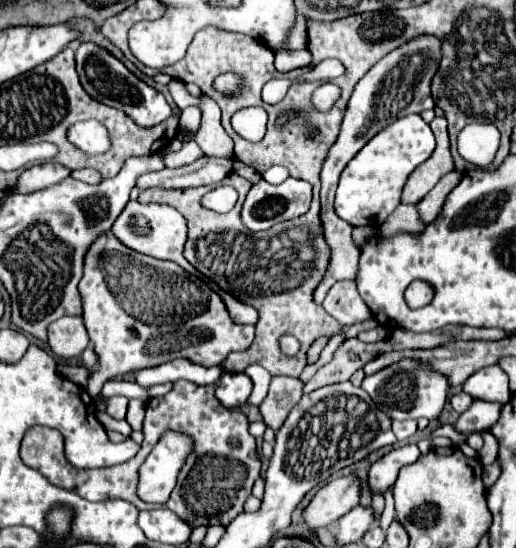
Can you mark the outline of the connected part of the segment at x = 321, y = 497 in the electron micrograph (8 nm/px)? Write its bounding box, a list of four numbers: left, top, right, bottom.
[302,476,360,528]

